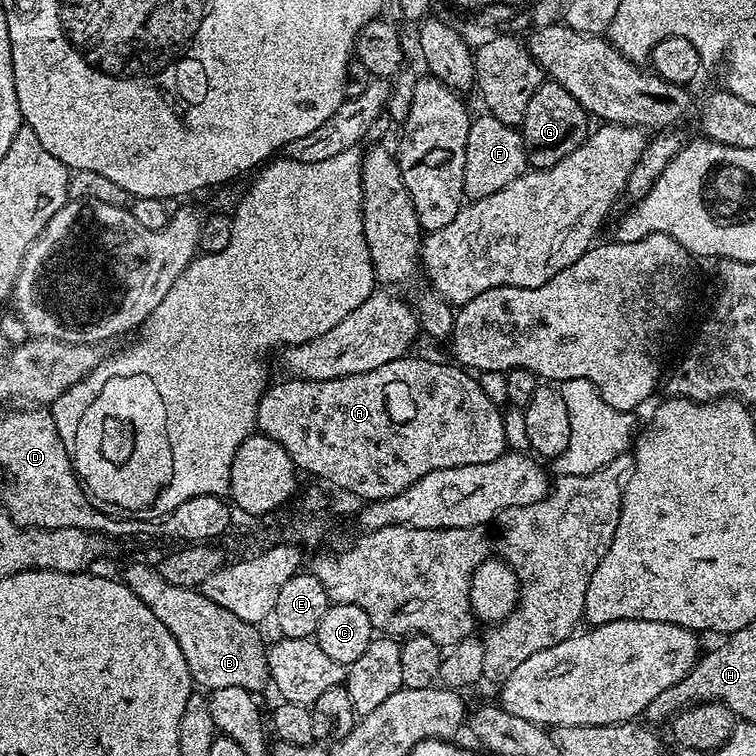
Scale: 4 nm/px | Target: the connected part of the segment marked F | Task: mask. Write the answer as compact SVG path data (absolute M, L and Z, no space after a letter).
M487 114L473 119L468 125L466 142L466 166L464 167L464 195L468 198L489 196L514 182L522 173L529 171L528 151L524 148L524 137L513 125L498 122L498 118Z

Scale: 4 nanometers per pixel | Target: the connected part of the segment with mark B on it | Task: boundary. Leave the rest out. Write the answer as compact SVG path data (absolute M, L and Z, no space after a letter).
M128 564L122 579L124 585L134 590L134 594L138 594L150 610L154 610L158 622L174 634L178 646L182 646L182 658L186 658L186 666L199 687L201 684L206 688L204 690L213 690L238 686L253 694L260 694L264 687L269 687L268 648L260 637L261 629L257 625L234 618L230 610L222 610L218 602L210 602L210 598L195 588L170 586L153 565L151 568L148 564Z

